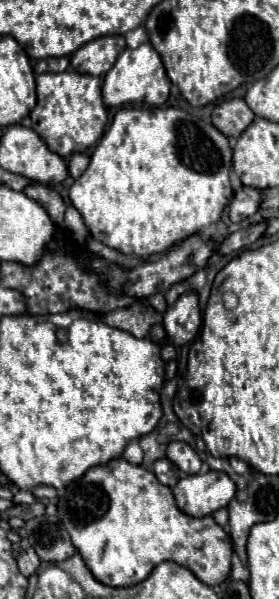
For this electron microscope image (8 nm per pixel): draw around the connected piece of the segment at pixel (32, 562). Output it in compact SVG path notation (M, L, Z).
M26 548L26 550L22 550L22 552L18 554L18 568L20 568L20 572L22 572L26 578L32 576L32 574L36 574L38 566L40 566L40 558L36 556L36 552L34 552L32 548Z

